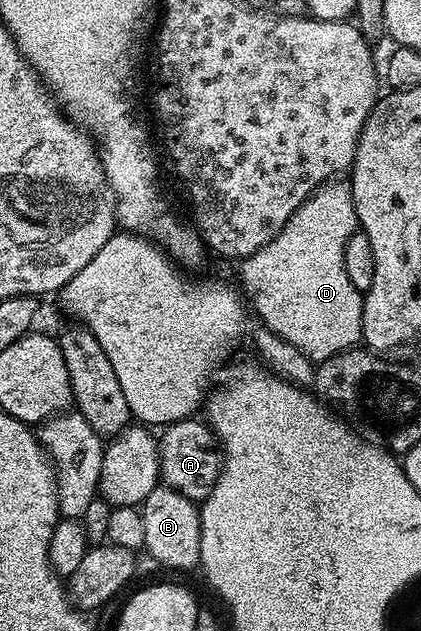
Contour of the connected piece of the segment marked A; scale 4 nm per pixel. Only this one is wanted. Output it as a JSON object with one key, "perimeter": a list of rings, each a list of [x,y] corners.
{"perimeter":[[[199,418],[178,420],[166,425],[158,433],[157,439],[159,441],[160,481],[166,487],[180,492],[185,498],[196,502],[206,500],[223,468],[223,454],[210,424]]]}

